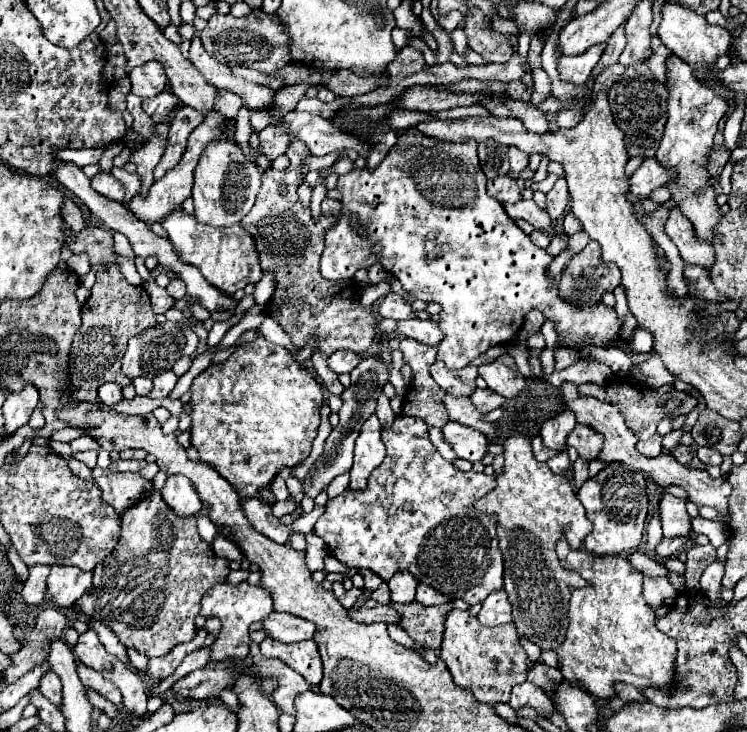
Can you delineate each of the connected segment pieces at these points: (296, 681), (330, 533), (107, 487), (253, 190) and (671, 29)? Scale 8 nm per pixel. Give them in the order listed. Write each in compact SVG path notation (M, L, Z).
M251 642L251 662L253 666L257 666L263 676L267 678L275 678L279 682L277 690L273 692L271 700L275 702L275 706L285 712L285 714L295 714L295 696L301 694L301 692L307 692L307 690L313 690L313 692L319 692L317 686L311 686L305 682L305 678L301 674L297 674L293 668L289 668L287 664L279 662L279 660L271 660L271 658L265 658L259 650L259 644Z
M397 416L393 426L381 432L381 438L387 446L387 456L375 472L371 472L367 488L363 492L345 490L329 500L313 532L325 540L329 552L339 562L349 568L369 568L385 582L389 582L395 572L407 570L421 584L427 584L449 598L461 598L471 606L483 602L493 590L501 590L503 560L495 534L497 518L493 514L483 514L473 506L475 500L495 488L495 476L461 472L441 458L429 440L427 424L423 424L423 420Z
M93 468L95 484L103 490L103 500L115 508L117 514L123 514L127 508L135 506L151 490L151 484L141 478L139 472L113 474L111 470Z
M219 140L205 148L197 168L195 168L195 186L193 186L193 216L197 222L213 226L233 226L253 208L255 196L261 184L261 170L247 162L241 148L231 140Z
M667 2L661 6L661 24L657 28L657 36L669 50L673 50L675 56L685 60L689 66L703 68L703 70L705 68L711 70L715 66L715 60L719 56L723 56L731 44L731 34L725 28L707 24L705 16L701 16L689 8L683 8L681 4L675 6L675 4L667 4Z

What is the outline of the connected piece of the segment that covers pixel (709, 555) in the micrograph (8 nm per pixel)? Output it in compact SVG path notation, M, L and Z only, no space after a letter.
M711 544L707 546L693 546L691 552L687 552L687 564L685 564L685 586L687 590L699 588L699 578L703 570L715 562L715 548Z

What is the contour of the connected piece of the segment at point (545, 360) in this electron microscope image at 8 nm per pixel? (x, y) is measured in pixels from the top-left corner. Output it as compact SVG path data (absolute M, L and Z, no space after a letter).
M545 347L543 352L535 352L533 350L529 350L529 353L538 356L541 361L543 372L545 374L551 374L554 372L555 361L553 347Z

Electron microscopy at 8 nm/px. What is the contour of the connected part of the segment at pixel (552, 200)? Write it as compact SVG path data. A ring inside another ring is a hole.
M561 176L561 178L555 182L553 190L547 194L547 214L549 214L553 220L557 220L557 218L565 212L567 204L569 204L569 190L567 190L565 178Z

